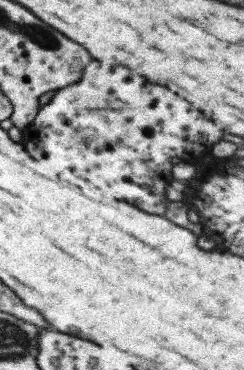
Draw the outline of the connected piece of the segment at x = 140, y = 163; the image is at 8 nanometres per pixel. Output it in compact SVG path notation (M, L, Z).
M92 60L78 82L72 86L64 86L52 94L52 98L38 110L34 122L22 130L22 146L24 150L38 162L46 164L56 176L60 176L66 184L74 184L78 188L94 186L112 196L124 196L128 204L148 212L158 214L166 210L168 204L156 204L156 196L164 196L166 186L172 182L170 168L176 162L188 162L192 166L200 164L206 156L210 156L212 146L220 142L224 136L224 126L218 126L204 118L190 102L170 92L160 84L148 84L142 76L134 74L122 66L108 66Z

